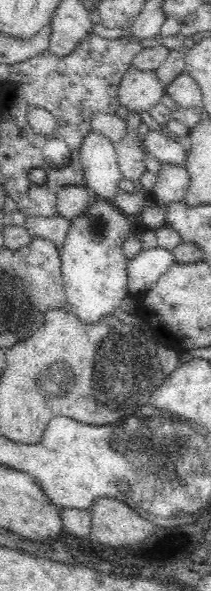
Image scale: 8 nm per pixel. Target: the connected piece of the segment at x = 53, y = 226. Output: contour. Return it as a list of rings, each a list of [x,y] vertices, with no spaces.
[[[57,214],[55,216],[43,217],[33,215],[26,217],[24,227],[32,238],[49,239],[60,249],[64,243],[71,220]]]

